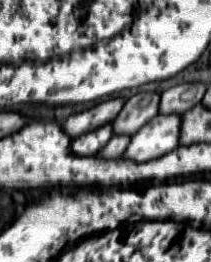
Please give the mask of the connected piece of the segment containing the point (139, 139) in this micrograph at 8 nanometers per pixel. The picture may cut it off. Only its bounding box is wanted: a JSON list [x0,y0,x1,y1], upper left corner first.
[122,114,180,162]

